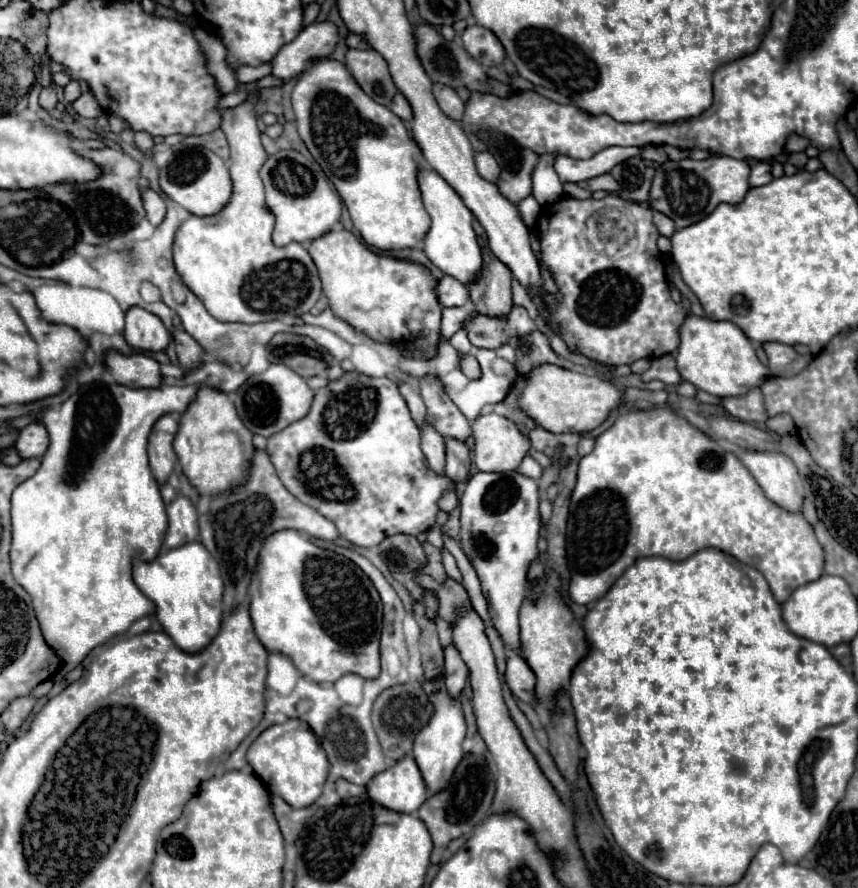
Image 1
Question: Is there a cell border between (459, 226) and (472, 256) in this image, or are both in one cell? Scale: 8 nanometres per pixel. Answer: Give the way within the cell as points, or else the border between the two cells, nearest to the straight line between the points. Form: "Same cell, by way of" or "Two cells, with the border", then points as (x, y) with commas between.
Same cell, by way of (465, 237)

